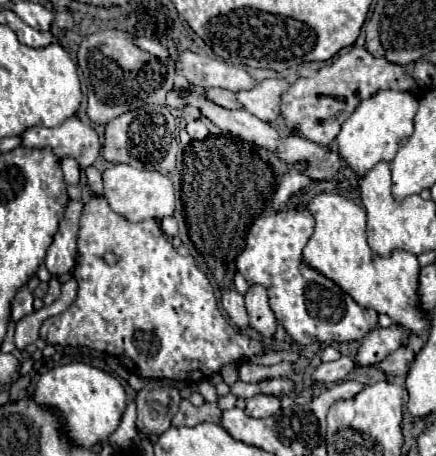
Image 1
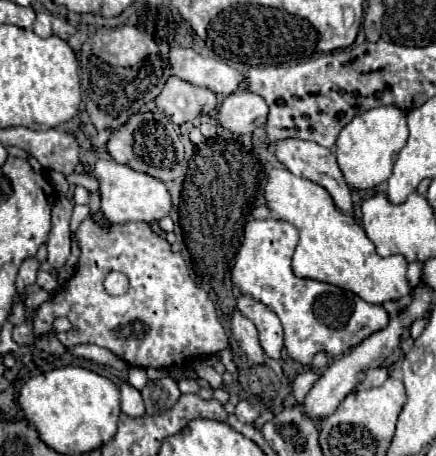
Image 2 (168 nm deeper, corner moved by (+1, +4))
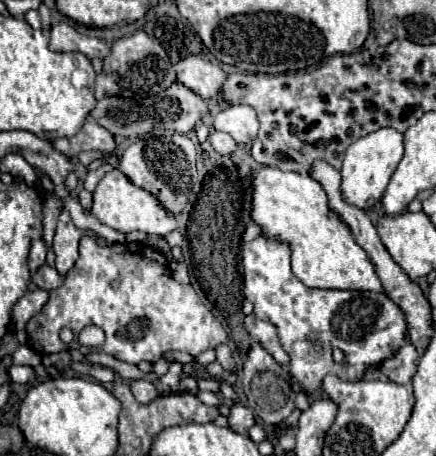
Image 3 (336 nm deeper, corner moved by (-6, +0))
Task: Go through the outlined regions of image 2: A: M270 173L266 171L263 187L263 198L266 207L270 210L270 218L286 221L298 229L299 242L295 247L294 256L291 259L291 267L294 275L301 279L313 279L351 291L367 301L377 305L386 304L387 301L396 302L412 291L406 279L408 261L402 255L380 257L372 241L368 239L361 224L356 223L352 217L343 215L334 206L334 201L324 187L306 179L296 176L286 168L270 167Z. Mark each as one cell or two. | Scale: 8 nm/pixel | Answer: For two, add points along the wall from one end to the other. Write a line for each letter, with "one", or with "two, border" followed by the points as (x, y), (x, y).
A: one

